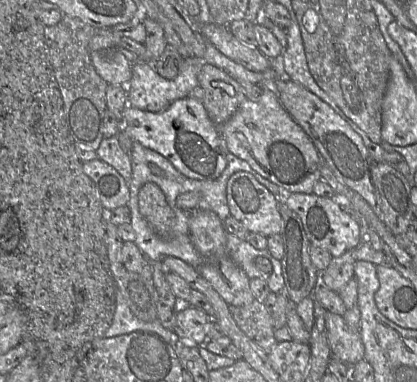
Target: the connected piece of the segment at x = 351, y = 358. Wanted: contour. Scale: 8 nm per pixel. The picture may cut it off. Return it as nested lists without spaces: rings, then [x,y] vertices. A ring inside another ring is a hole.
[[[326,313],[328,341],[332,354],[347,365],[355,365],[364,359],[365,348],[360,332],[351,330],[343,316]]]

